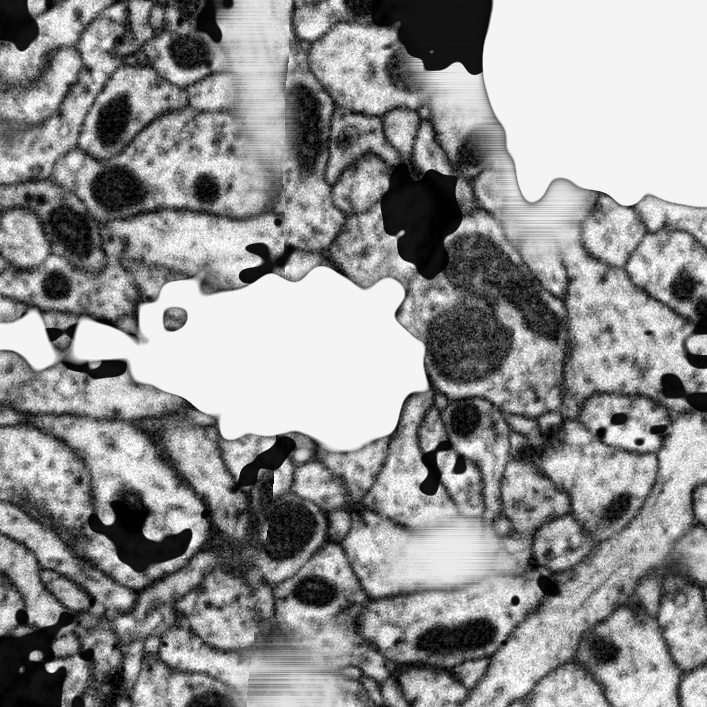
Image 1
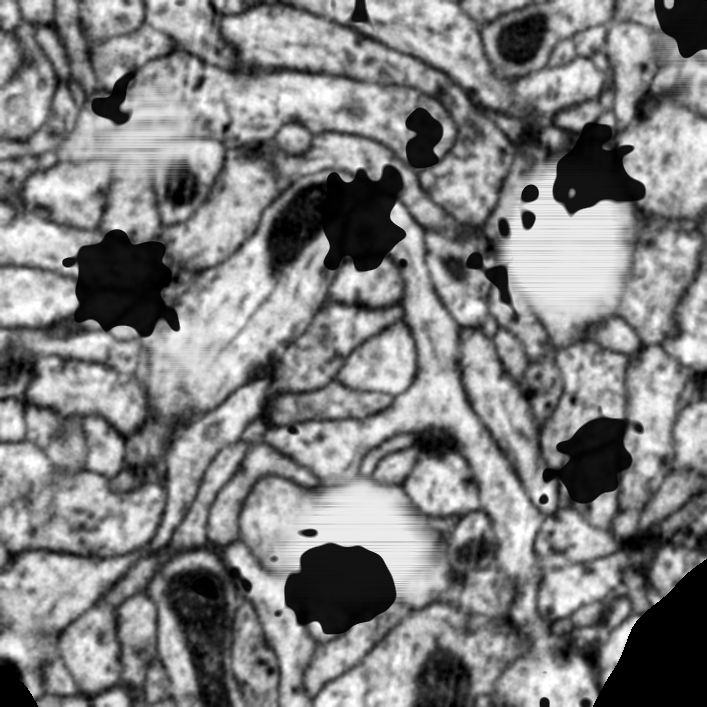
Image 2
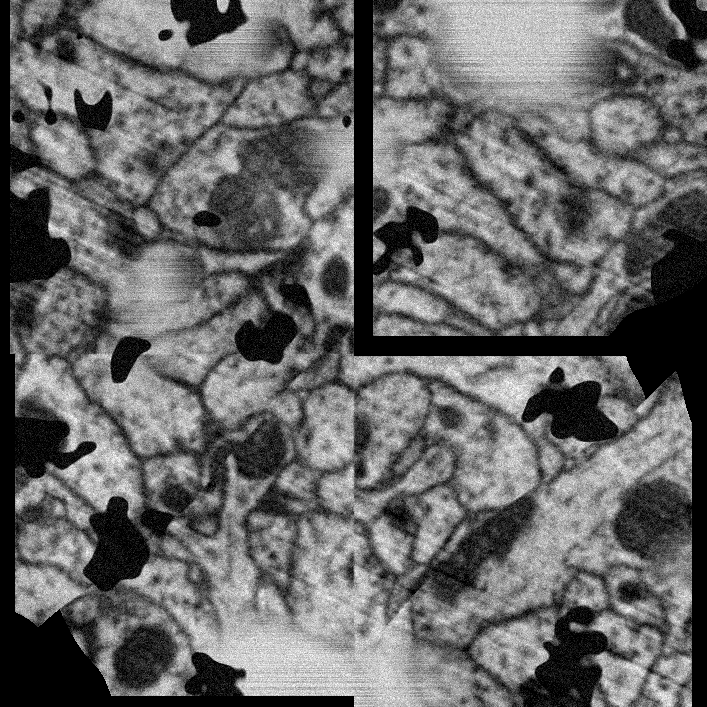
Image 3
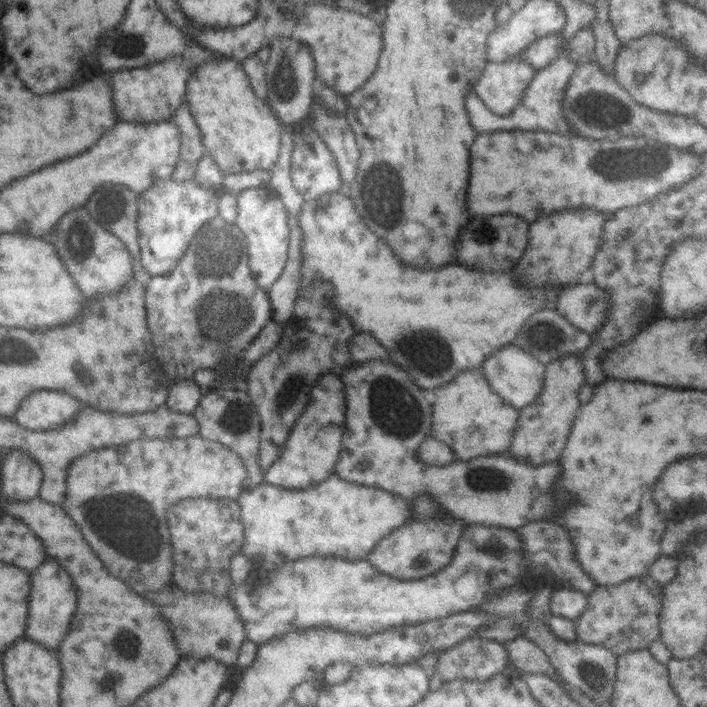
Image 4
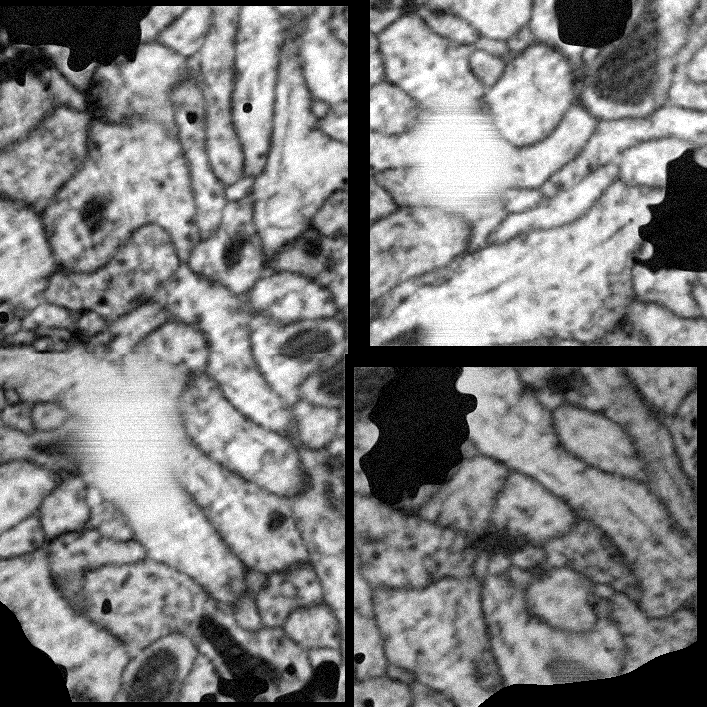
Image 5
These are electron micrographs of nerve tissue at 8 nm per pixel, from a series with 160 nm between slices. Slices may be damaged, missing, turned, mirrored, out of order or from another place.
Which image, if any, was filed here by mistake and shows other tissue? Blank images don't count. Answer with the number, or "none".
none

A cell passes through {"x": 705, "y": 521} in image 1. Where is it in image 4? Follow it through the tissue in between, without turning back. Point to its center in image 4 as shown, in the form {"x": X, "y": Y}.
{"x": 21, "y": 477}

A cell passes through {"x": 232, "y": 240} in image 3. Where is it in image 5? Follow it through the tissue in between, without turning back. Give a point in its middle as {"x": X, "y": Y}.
{"x": 384, "y": 107}

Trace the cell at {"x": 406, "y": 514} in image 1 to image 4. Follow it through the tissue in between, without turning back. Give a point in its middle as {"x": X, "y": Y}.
{"x": 312, "y": 447}

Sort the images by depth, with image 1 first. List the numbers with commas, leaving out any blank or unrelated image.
1, 3, 4, 5, 2

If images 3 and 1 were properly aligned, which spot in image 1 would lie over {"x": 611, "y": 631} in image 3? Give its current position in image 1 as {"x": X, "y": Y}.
{"x": 160, "y": 91}

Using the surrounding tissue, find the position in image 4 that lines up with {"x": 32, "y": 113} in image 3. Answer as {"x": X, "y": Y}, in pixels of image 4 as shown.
{"x": 19, "y": 424}

